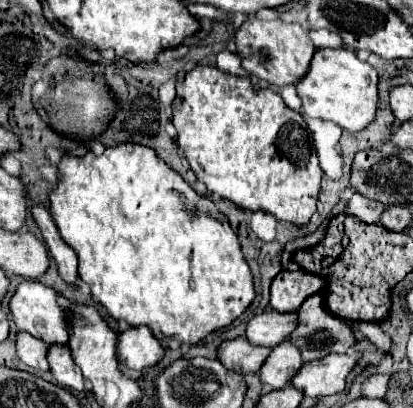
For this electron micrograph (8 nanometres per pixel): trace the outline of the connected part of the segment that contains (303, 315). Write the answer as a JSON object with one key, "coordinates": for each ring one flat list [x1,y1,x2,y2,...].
{"coordinates":[[320,293,312,295,310,299,306,299,296,313,298,313,298,327,290,333,288,341,294,343,300,349,302,361,320,359,320,357,330,355,330,353,346,353,354,345,352,329,344,321,340,321,338,317,334,317,334,315,330,315,326,311,324,297]]}

